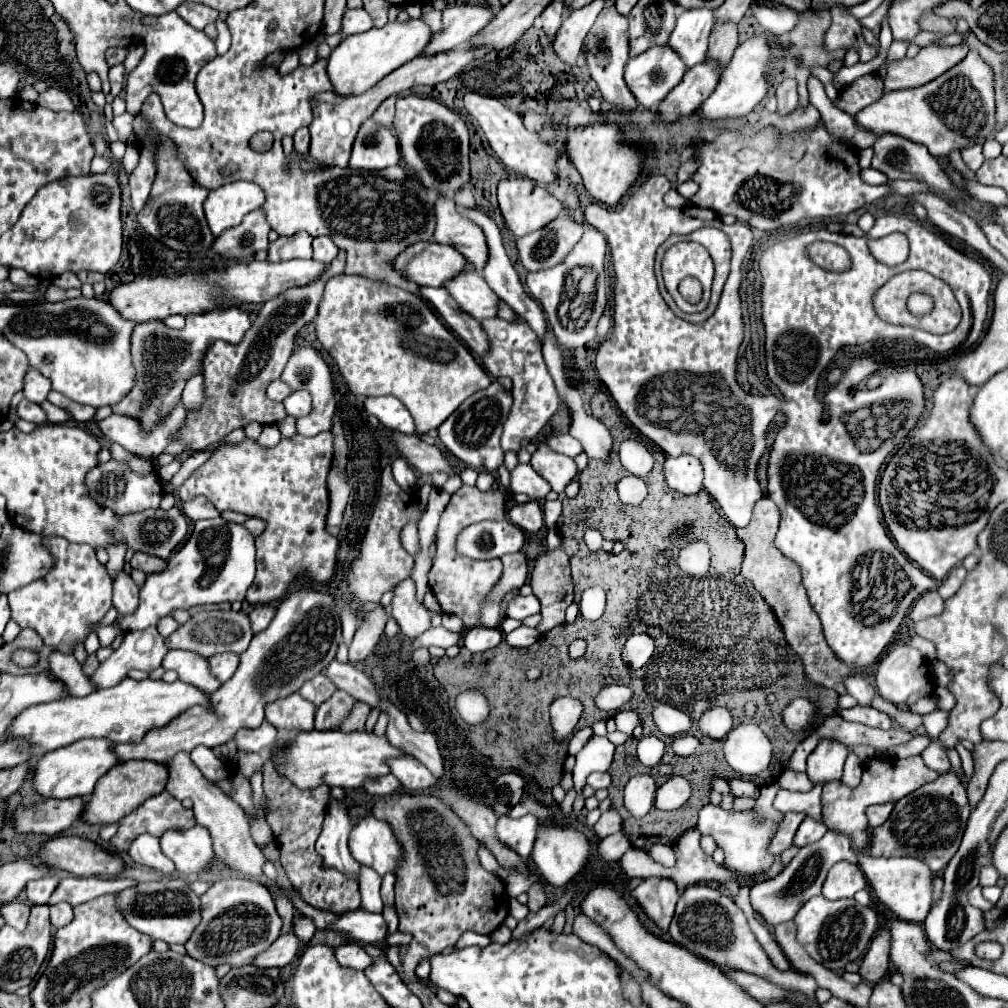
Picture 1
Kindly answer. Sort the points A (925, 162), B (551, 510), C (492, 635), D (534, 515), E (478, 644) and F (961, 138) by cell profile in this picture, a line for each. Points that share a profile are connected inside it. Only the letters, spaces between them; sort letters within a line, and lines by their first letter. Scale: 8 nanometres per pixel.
A
B
C E
D
F

